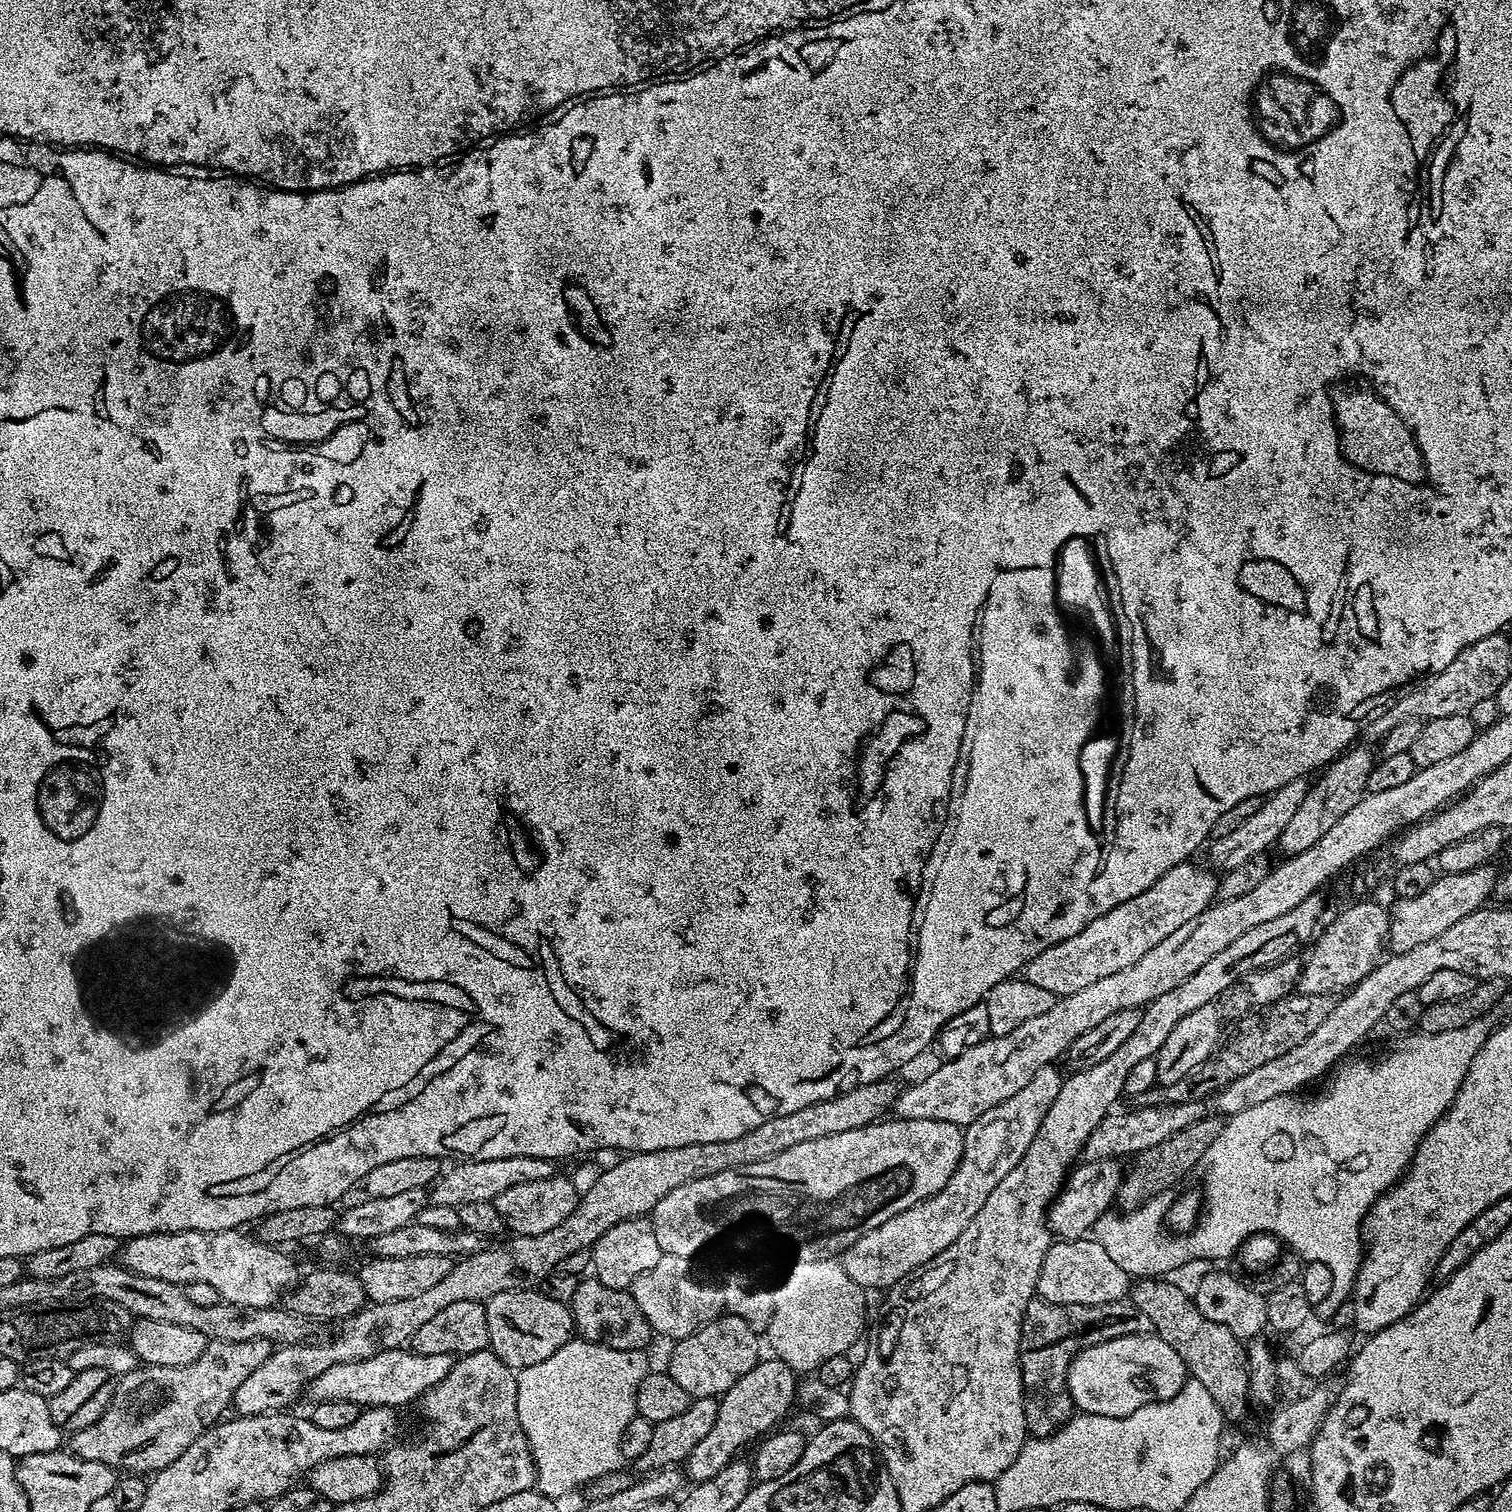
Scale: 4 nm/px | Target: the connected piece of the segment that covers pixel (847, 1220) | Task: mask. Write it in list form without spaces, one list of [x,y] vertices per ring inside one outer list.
[[[884,1118],[875,1124],[867,1124],[854,1130],[842,1130],[826,1138],[814,1138],[814,1142],[798,1142],[798,1146],[790,1146],[790,1150],[782,1150],[782,1154],[774,1154],[762,1162],[754,1162],[754,1166],[727,1168],[722,1170],[722,1174],[710,1174],[710,1178],[694,1178],[694,1182],[686,1182],[670,1190],[670,1194],[666,1194],[666,1198],[662,1198],[662,1202],[658,1202],[658,1206],[650,1214],[654,1226],[654,1238],[658,1238],[661,1253],[665,1256],[696,1258],[699,1257],[698,1254],[703,1248],[710,1247],[715,1240],[725,1240],[728,1244],[737,1244],[738,1247],[745,1248],[748,1251],[745,1253],[765,1252],[768,1256],[777,1256],[780,1260],[788,1260],[787,1262],[818,1262],[839,1257],[850,1245],[858,1242],[862,1234],[874,1230],[874,1226],[882,1226],[882,1222],[890,1222],[894,1214],[902,1214],[902,1210],[910,1210],[910,1206],[938,1194],[938,1190],[942,1190],[942,1186],[950,1182],[962,1158],[964,1128],[961,1125],[933,1120],[888,1119]]]

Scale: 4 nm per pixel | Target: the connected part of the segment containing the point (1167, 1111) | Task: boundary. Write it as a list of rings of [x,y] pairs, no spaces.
[[[1182,1102],[1145,1108],[1129,1107],[1128,1112],[1117,1111],[1115,1114],[1109,1114],[1102,1122],[1098,1122],[1094,1134],[1090,1134],[1090,1138],[1085,1142],[1083,1159],[1115,1160],[1125,1158],[1124,1156],[1135,1158],[1142,1150],[1150,1150],[1150,1146],[1158,1146],[1158,1142],[1166,1142],[1170,1134],[1178,1134],[1178,1130],[1190,1126],[1190,1122],[1201,1120],[1206,1114],[1204,1107],[1201,1102]]]

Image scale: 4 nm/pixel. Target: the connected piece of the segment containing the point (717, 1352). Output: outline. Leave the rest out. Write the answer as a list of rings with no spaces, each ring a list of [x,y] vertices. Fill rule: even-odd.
[[[721,1314],[694,1334],[671,1345],[666,1371],[678,1386],[682,1386],[682,1390],[686,1390],[689,1398],[719,1398],[734,1386],[734,1382],[738,1382],[738,1378],[742,1378],[742,1374],[750,1374],[752,1367],[761,1359],[760,1344],[762,1348],[761,1337],[750,1330],[742,1318]]]

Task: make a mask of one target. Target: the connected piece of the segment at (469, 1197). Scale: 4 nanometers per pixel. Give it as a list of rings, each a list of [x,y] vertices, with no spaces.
[[[515,1156],[514,1158],[490,1158],[489,1160],[464,1160],[456,1162],[452,1169],[445,1171],[430,1192],[431,1203],[461,1208],[466,1202],[496,1201],[498,1194],[525,1182],[542,1182],[542,1178],[557,1175],[558,1168],[551,1160]]]

